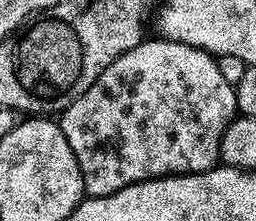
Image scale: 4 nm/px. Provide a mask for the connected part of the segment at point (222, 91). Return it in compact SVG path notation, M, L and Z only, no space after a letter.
M142 39L139 46L115 58L91 87L60 113L61 129L79 162L89 196L110 196L132 184L163 176L208 172L218 163L223 134L238 115L236 87L219 74L217 61L210 53L174 40L156 39Z

